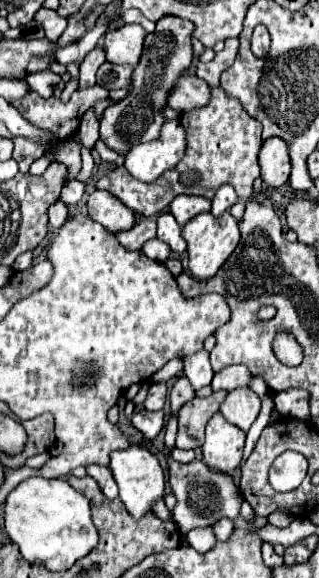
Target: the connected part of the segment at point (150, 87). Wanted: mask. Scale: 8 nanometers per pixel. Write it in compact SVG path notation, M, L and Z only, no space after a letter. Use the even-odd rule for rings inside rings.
M164 16L156 22L156 30L146 36L144 52L140 64L134 70L132 92L120 100L118 104L104 110L100 120L100 140L106 142L108 148L116 150L118 154L128 154L134 144L152 142L158 138L164 118L160 116L160 108L166 106L166 96L174 82L186 72L192 62L192 38L194 24L176 16Z

